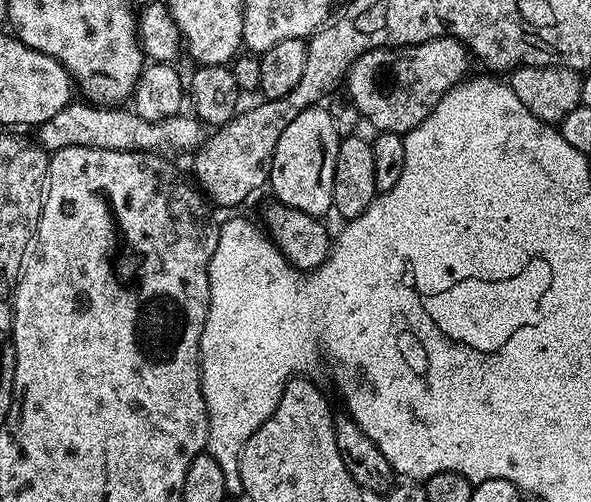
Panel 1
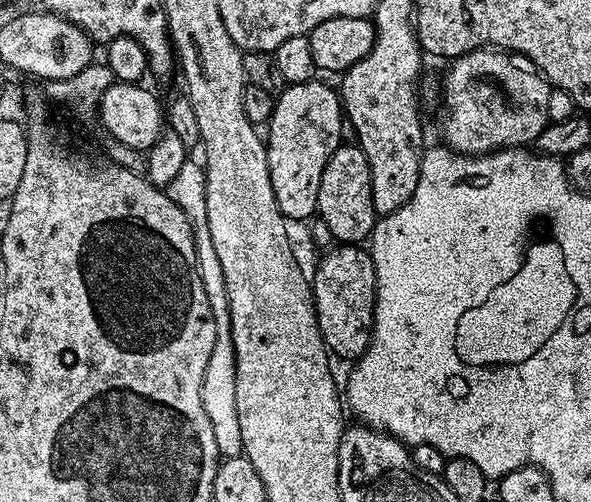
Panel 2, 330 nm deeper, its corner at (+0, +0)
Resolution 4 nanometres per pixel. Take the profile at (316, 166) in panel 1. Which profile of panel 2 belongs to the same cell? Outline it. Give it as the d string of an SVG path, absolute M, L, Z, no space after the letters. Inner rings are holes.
M313 78L301 84L290 84L276 97L276 105L272 118L266 125L266 147L268 149L268 165L270 166L270 182L274 186L274 198L278 202L280 212L289 221L304 220L307 216L317 215L318 182L322 182L322 170L326 170L326 162L330 154L340 147L340 131L345 117L342 115L340 97L335 87L327 88Z

